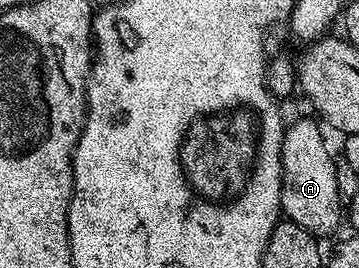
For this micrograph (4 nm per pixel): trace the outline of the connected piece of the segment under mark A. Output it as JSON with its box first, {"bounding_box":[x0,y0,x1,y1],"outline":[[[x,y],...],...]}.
{"bounding_box":[281,120,343,238],"outline":[[[297,120],[294,124],[292,121],[285,129],[281,151],[281,211],[292,224],[303,226],[312,236],[324,238],[343,224],[343,196],[341,200],[337,164],[325,145],[322,125],[313,120]]]}

